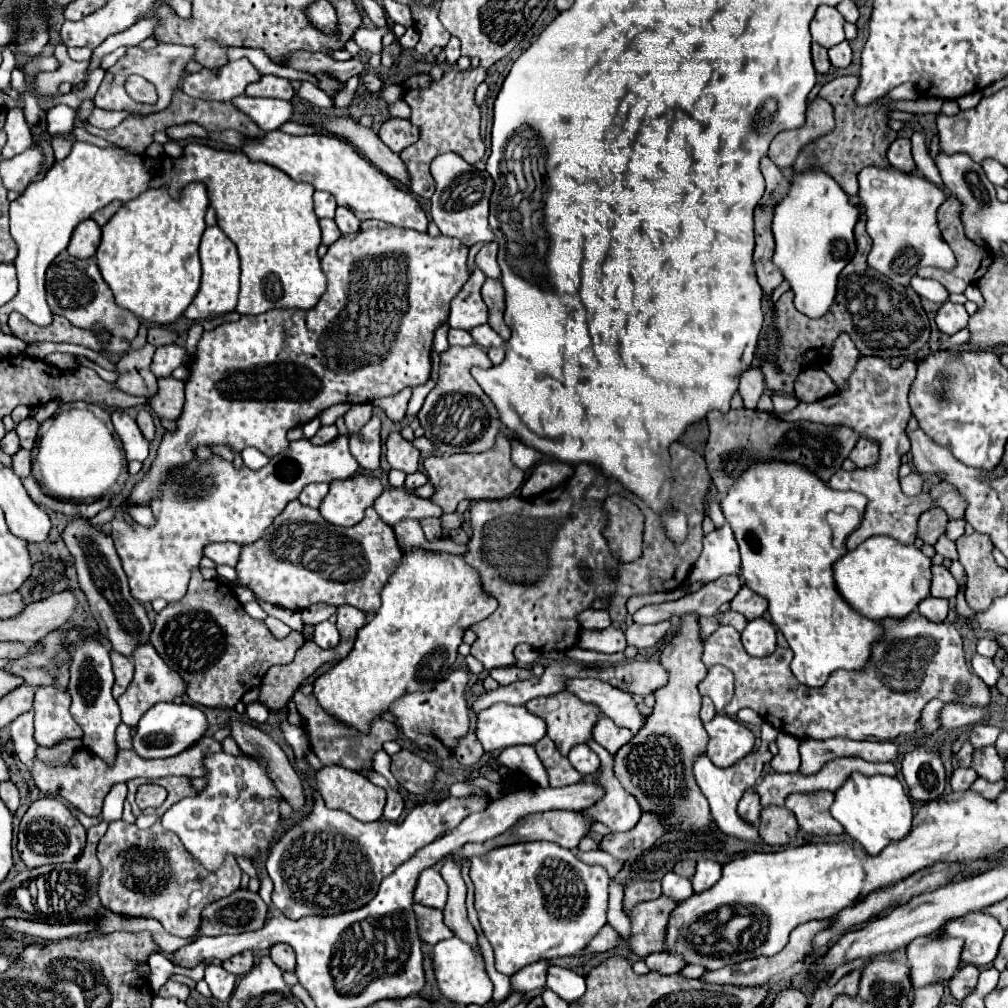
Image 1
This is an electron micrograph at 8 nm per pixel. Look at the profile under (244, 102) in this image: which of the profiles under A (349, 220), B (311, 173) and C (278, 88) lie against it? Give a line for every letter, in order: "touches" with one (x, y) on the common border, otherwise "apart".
A: apart
B: touches (270, 130)
C: touches (266, 97)

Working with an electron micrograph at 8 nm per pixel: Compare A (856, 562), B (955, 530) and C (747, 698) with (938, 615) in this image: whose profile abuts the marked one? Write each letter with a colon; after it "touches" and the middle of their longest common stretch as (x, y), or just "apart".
A: touches (921, 601)
B: apart
C: touches (928, 619)

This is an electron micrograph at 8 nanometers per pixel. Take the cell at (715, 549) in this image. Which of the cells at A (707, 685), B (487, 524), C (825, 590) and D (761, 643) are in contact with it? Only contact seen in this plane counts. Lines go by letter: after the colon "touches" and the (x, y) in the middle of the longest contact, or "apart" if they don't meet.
A: apart
B: touches (698, 557)
C: touches (737, 545)
D: apart

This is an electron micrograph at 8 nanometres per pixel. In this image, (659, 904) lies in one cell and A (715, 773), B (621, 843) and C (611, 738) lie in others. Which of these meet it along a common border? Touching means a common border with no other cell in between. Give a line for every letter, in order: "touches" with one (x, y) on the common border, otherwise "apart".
A: apart
B: apart
C: apart

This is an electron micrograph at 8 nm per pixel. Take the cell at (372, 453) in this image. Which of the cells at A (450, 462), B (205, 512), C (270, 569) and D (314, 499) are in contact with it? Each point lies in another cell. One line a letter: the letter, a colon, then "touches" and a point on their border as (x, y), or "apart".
A: apart
B: touches (352, 454)
C: apart
D: apart

